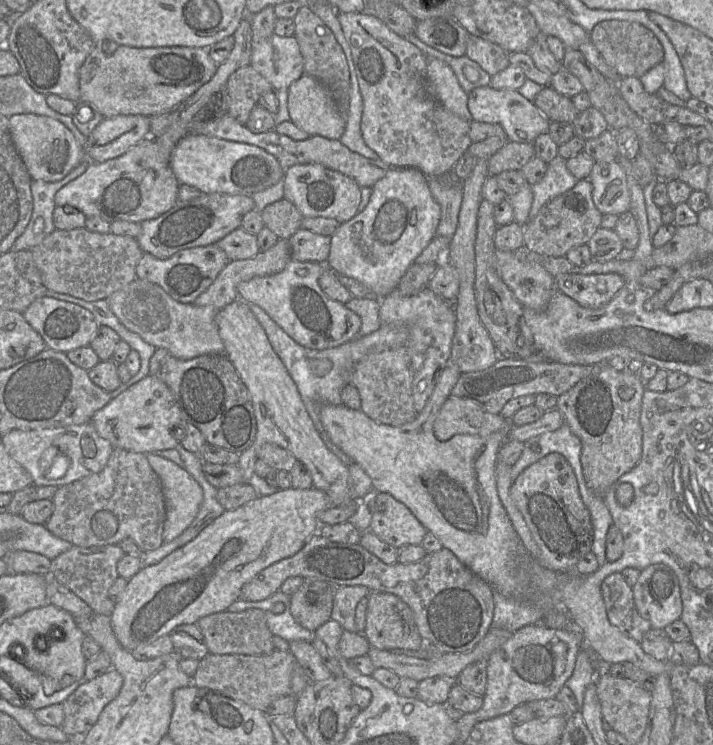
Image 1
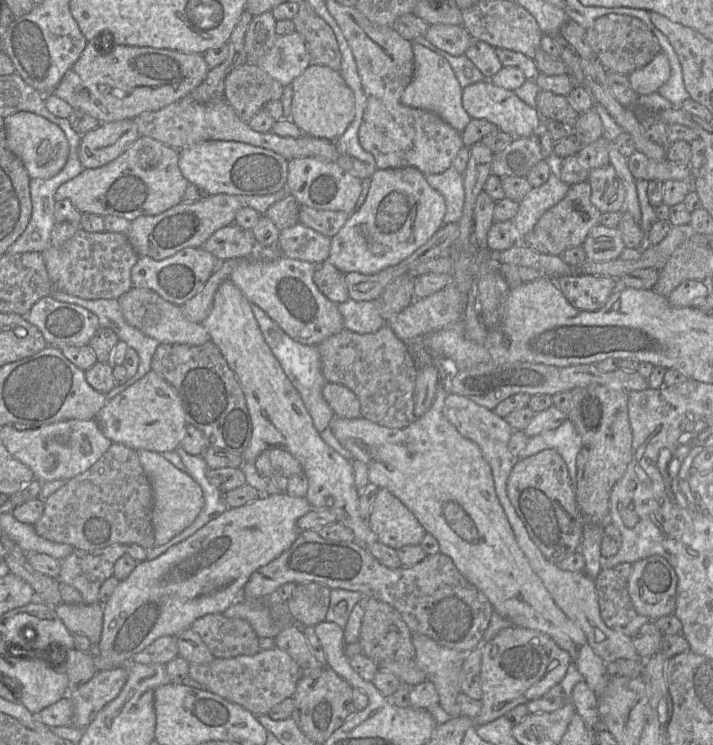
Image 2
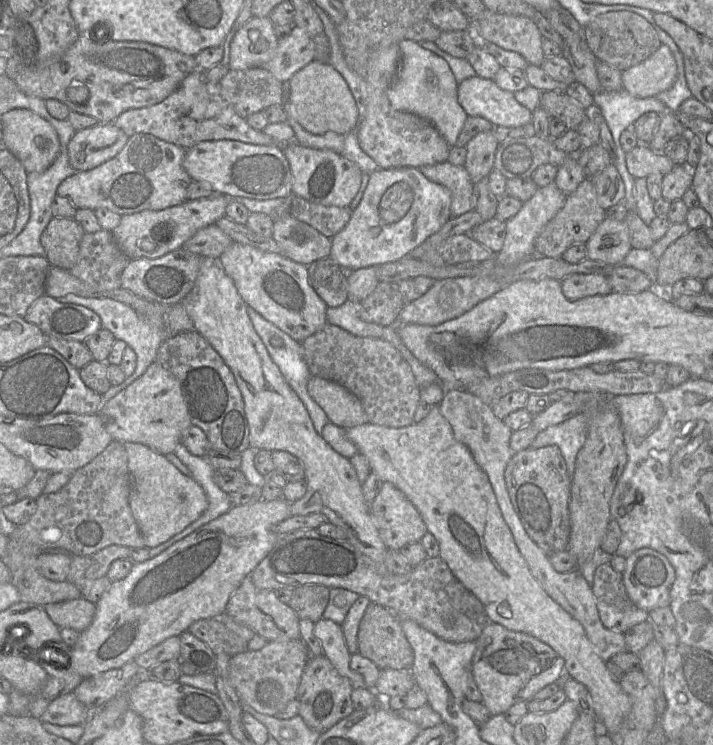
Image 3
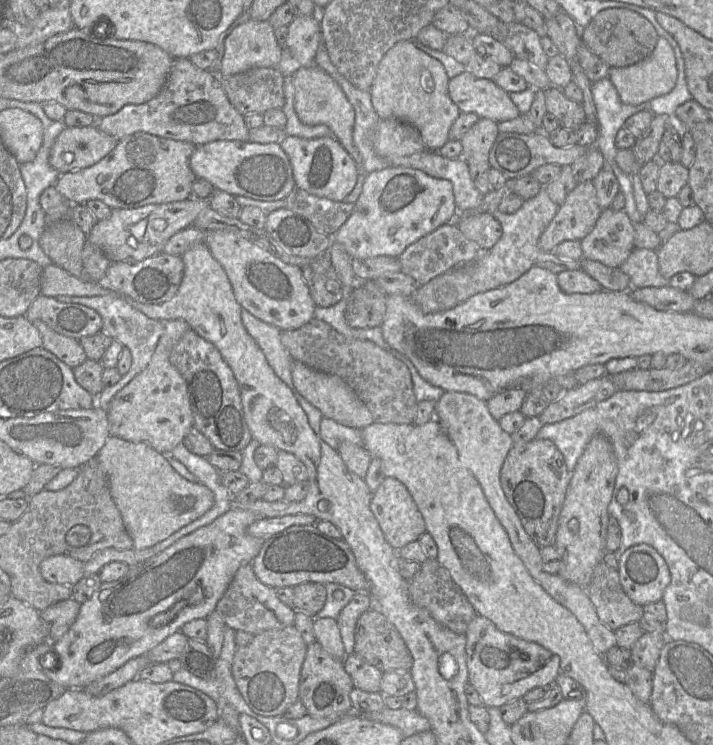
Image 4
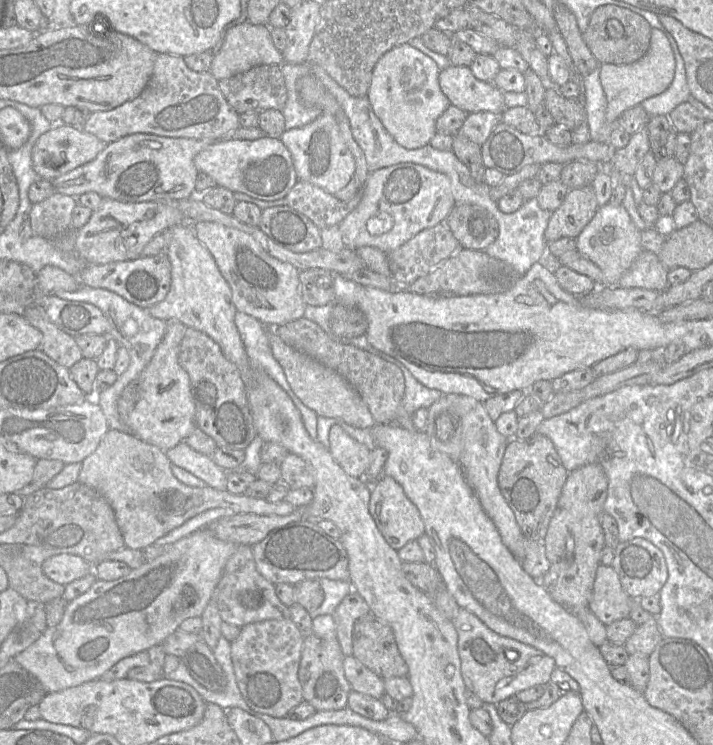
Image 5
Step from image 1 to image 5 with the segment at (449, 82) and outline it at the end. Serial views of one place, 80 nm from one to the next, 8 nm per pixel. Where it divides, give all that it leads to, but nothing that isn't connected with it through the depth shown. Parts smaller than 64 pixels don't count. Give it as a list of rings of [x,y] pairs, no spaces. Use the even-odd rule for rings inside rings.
[[[409,43],[387,51],[373,68],[367,98],[387,132],[406,149],[430,144],[437,132],[437,119],[451,104],[439,86],[439,72],[432,58]]]

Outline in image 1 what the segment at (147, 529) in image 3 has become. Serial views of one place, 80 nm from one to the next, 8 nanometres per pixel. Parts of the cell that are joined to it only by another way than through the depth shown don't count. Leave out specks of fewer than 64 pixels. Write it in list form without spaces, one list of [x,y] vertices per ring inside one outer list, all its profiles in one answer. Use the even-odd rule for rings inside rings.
[[[146,454],[149,464],[159,476],[166,501],[163,542],[182,534],[198,514],[203,491],[193,477],[174,462],[157,454]]]

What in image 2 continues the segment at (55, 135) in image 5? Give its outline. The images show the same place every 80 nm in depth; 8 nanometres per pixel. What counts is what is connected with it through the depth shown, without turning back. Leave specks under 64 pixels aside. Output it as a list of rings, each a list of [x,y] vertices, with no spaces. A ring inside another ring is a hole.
[[[133,119],[100,123],[82,135],[78,156],[84,169],[98,168],[120,156],[140,134]]]

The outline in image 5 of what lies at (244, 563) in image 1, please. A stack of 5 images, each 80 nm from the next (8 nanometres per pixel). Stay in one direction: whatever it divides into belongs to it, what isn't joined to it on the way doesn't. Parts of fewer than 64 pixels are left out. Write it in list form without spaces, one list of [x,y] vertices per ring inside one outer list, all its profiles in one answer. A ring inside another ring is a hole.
[[[200,529],[169,545],[163,555],[146,561],[127,575],[112,581],[97,579],[85,593],[67,603],[58,625],[47,627],[38,640],[13,660],[37,678],[48,693],[100,678],[119,660],[161,644],[184,620],[201,617],[237,546]]]

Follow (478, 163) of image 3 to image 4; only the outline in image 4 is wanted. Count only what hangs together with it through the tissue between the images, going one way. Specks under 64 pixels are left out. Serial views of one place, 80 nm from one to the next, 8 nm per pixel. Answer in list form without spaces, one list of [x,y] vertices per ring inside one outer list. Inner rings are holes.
[[[480,118],[460,140],[462,158],[488,160],[489,151],[498,134],[497,122]]]

